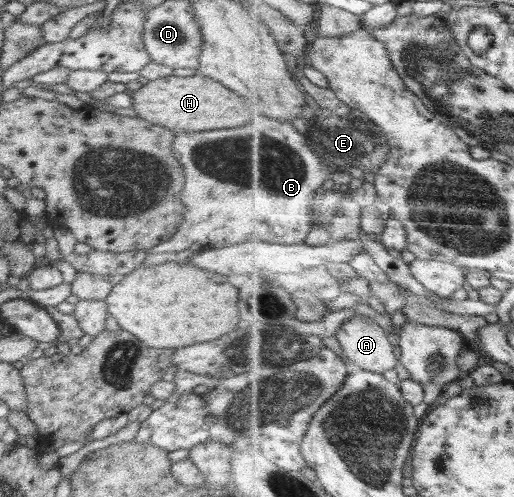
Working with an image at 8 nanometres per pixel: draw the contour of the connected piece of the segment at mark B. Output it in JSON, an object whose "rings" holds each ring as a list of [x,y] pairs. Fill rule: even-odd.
{"rings":[[[264,117],[262,123],[260,123],[260,119],[254,119],[254,123],[248,123],[248,125],[238,127],[238,129],[214,129],[214,131],[202,131],[202,133],[175,133],[175,135],[176,137],[172,141],[172,150],[175,151],[178,159],[180,159],[179,162],[182,164],[185,179],[184,189],[181,191],[181,200],[185,209],[184,221],[178,227],[178,231],[172,235],[172,239],[151,247],[148,250],[148,255],[184,251],[185,249],[190,249],[194,243],[198,243],[205,248],[228,247],[244,243],[244,241],[269,241],[286,245],[305,243],[306,237],[310,235],[310,231],[314,227],[312,223],[312,211],[314,211],[312,201],[314,201],[316,193],[320,192],[322,185],[326,185],[326,181],[331,179],[333,169],[316,155],[316,151],[312,150],[312,147],[309,145],[308,137],[302,135],[290,120],[286,122],[284,120],[272,119],[272,117]]]}

